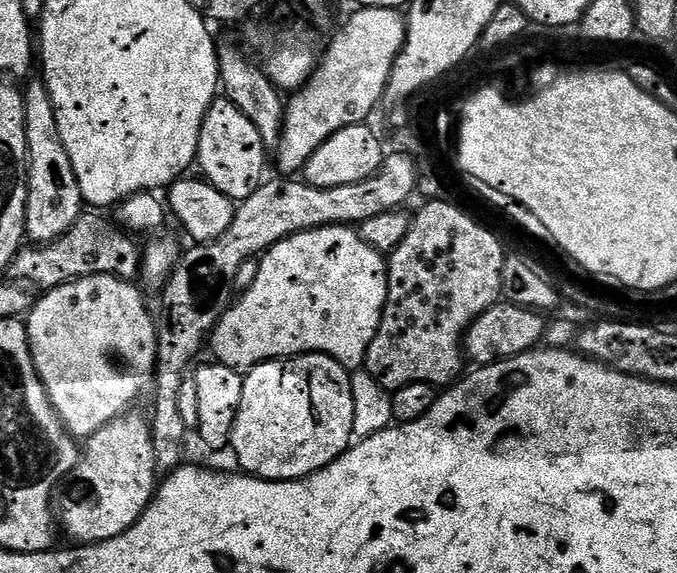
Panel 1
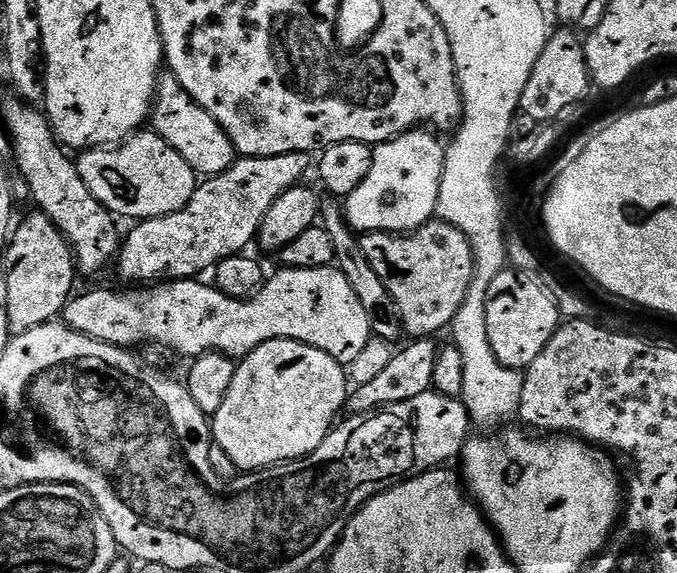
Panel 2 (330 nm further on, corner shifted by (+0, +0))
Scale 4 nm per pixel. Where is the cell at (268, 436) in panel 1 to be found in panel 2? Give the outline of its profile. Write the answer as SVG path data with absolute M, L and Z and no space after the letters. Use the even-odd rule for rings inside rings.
M297 340L266 342L236 365L234 382L230 382L230 394L226 394L222 410L218 410L210 420L215 447L230 458L241 473L261 472L263 468L275 468L277 464L300 460L322 446L338 417L345 411L349 391L350 379L345 365L330 358L330 354Z

